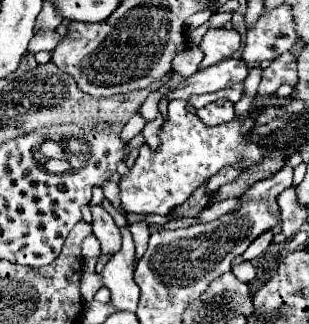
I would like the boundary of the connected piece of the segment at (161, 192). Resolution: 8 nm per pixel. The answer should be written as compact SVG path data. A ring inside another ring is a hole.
M171 101L169 111L167 111L167 121L159 127L159 141L161 145L157 149L151 149L147 143L143 143L137 151L137 157L129 169L127 175L119 179L119 189L121 189L121 205L125 207L127 213L157 213L157 215L169 215L175 207L183 205L197 187L205 185L207 179L217 175L223 167L227 165L241 165L241 171L251 169L253 165L261 163L269 149L259 141L251 141L251 131L255 129L255 115L247 113L247 117L235 117L229 123L223 123L219 127L207 127L195 113L187 111L187 103L183 101Z

